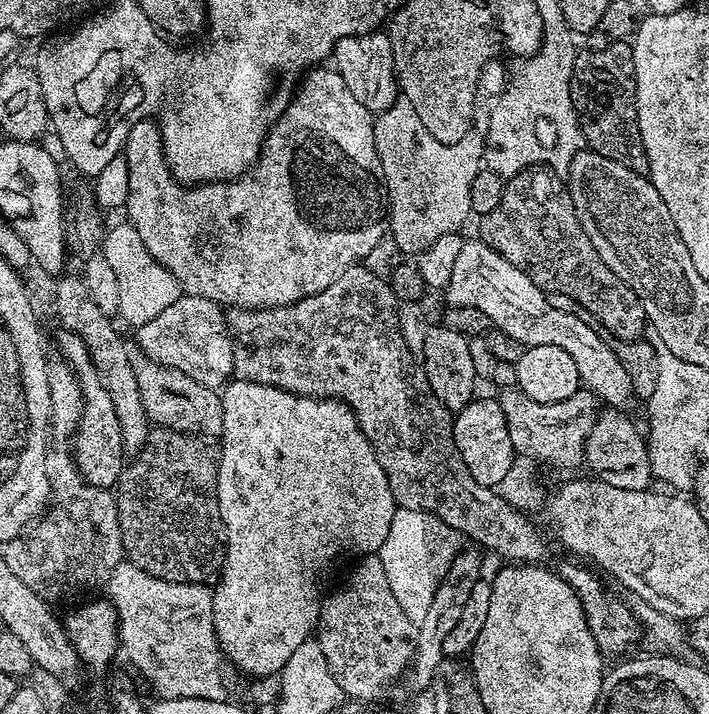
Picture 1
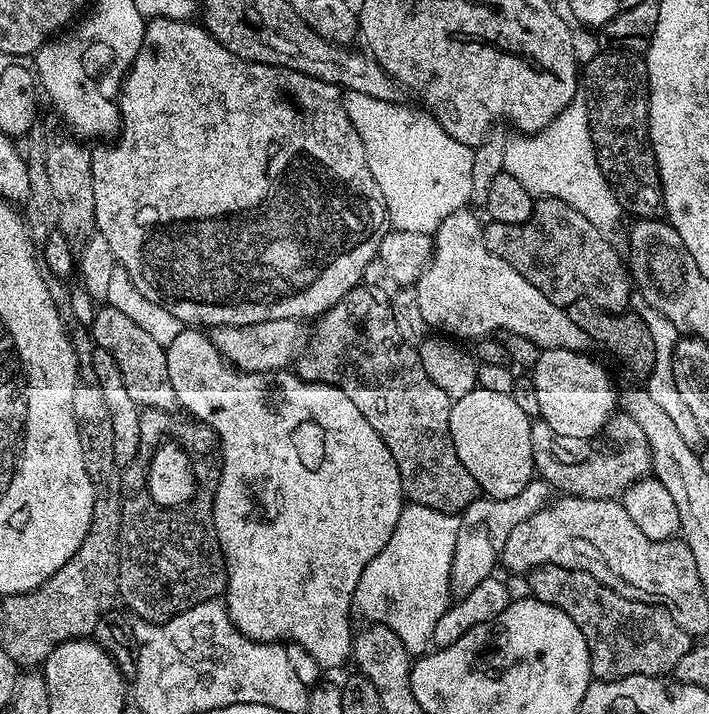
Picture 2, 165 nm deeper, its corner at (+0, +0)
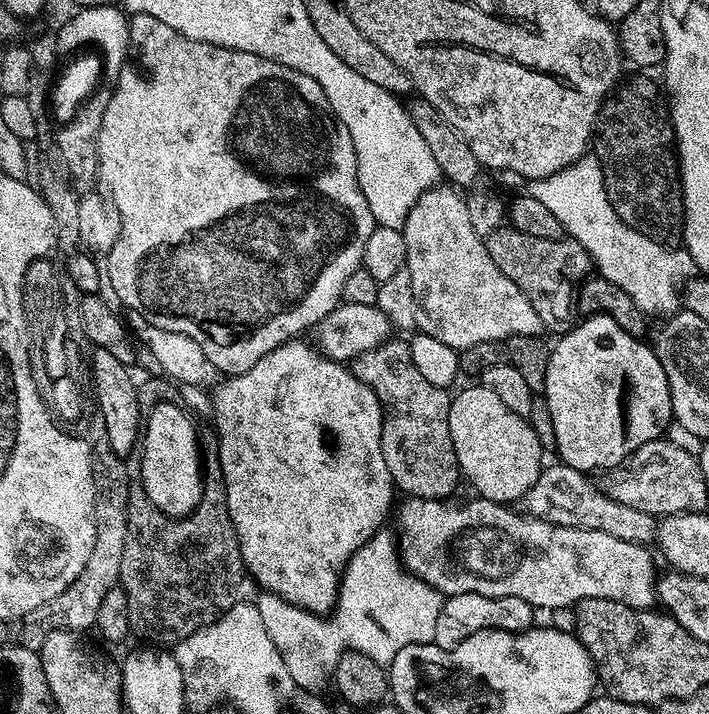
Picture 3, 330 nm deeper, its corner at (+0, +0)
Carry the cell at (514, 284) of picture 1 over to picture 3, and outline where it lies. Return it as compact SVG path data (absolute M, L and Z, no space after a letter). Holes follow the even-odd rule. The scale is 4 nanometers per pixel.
M437 186L426 190L404 220L402 231L408 247L406 267L416 299L416 328L421 333L463 350L479 344L504 342L509 336L540 336L545 331L538 310L530 306L530 298L494 266L487 243L470 226L467 199L455 187Z

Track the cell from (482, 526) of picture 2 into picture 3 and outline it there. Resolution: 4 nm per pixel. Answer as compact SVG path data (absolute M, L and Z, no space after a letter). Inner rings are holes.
M563 462L555 463L543 469L534 486L523 496L522 508L525 513L531 514L535 520L545 520L567 528L602 530L602 534L614 534L614 538L635 544L648 546L655 541L657 517L642 510L634 510L634 506L622 506L622 502L614 502L614 498L606 495L597 485L595 488L585 473Z

